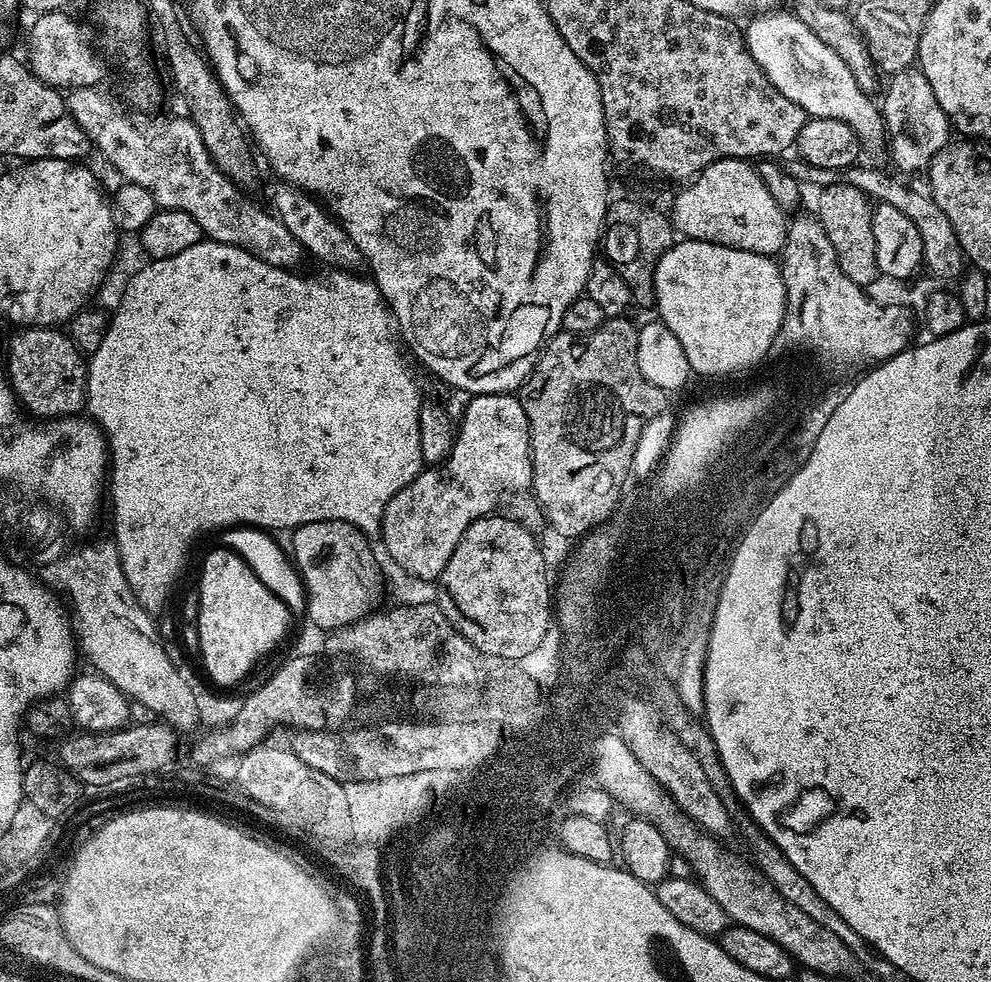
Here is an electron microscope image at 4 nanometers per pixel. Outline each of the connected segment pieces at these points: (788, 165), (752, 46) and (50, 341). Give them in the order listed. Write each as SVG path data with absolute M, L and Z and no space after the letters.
M799 156L790 157L783 159L784 169L792 178L803 185L814 184L814 187L821 188L841 183L841 180L843 180L843 183L862 190L869 199L897 207L898 210L902 211L902 214L910 218L918 227L919 236L922 238L922 262L925 269L928 268L936 277L942 280L954 279L953 281L955 281L963 275L966 268L966 257L957 242L957 235L954 234L949 218L939 209L938 204L932 200L931 195L923 191L920 193L896 180L888 173L868 166L862 166L863 164L852 165L852 167L845 169L843 174L841 174L841 171L816 167Z
M782 8L764 10L750 19L743 31L745 44L759 68L780 93L801 106L813 119L834 118L846 122L865 151L883 149L887 135L883 111L872 102L873 97L858 86L846 62L830 46L819 41L818 36L791 11L784 12Z
M28 326L21 332L24 333L14 337L8 344L8 365L6 365L8 380L12 383L12 391L16 393L21 405L29 413L32 411L34 415L40 416L36 418L59 418L83 413L88 399L88 366L72 337L68 335L67 331L56 326L50 328Z

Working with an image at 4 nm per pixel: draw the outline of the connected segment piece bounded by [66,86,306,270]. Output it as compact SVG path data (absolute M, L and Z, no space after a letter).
M99 87L74 88L67 93L68 109L88 136L93 149L101 152L130 184L146 186L160 208L182 210L198 222L207 239L253 252L272 266L299 269L306 251L279 217L259 208L249 193L237 185L213 162L202 142L198 126L180 116L137 112L127 103L111 100Z

